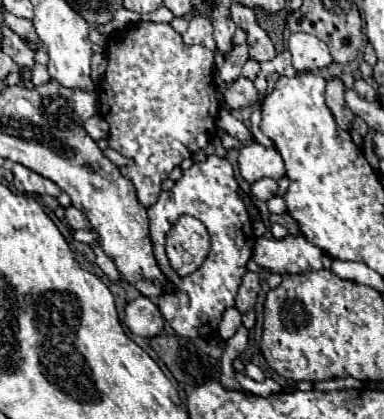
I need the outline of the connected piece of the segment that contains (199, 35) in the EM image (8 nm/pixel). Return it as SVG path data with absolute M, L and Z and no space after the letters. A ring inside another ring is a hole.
M191 17L187 31L183 33L183 41L187 45L205 45L207 49L215 49L215 39L213 39L213 27L211 21L207 17Z

